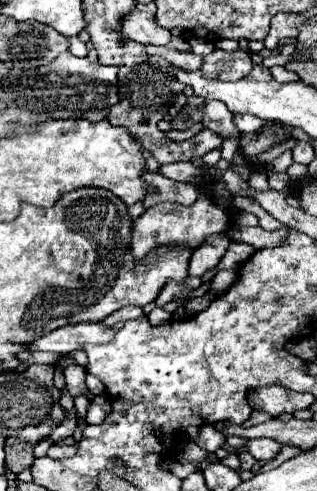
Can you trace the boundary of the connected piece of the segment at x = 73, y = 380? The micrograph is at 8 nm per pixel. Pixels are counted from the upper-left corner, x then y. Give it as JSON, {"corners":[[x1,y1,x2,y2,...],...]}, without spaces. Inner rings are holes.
{"corners":[[68,365,68,367,64,367,64,377,66,377,66,389,68,389,68,393,72,397,88,395,84,367,80,367,80,365]]}

